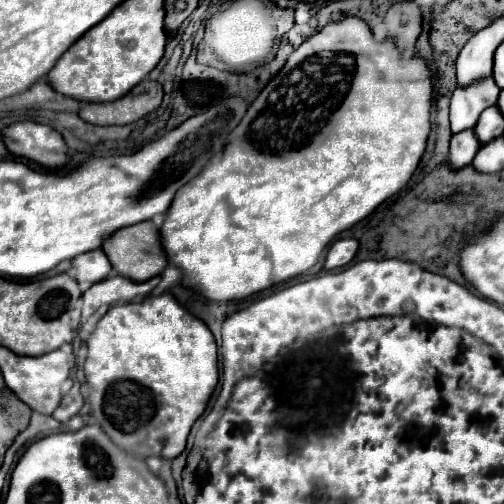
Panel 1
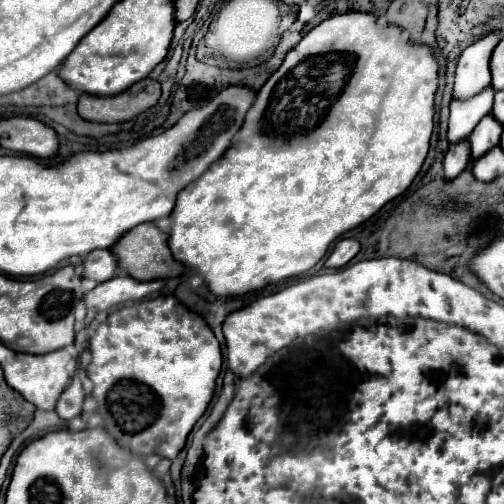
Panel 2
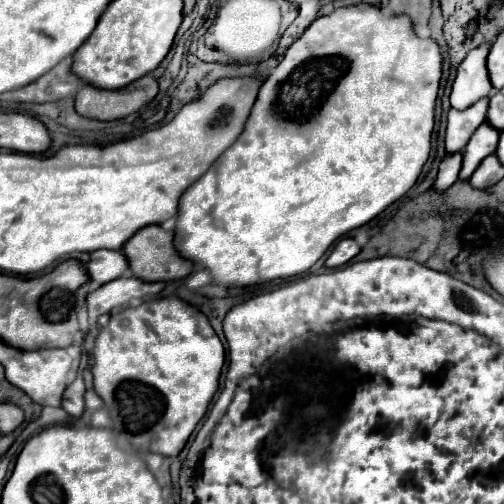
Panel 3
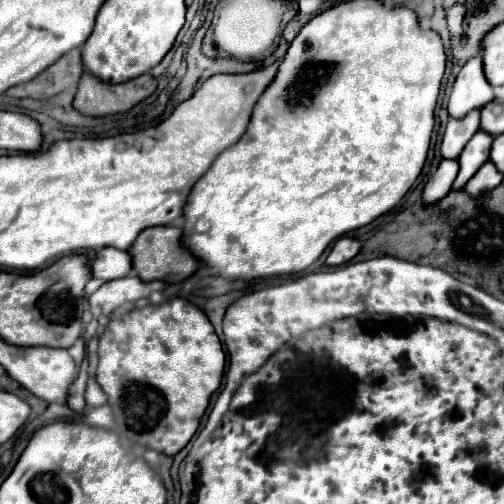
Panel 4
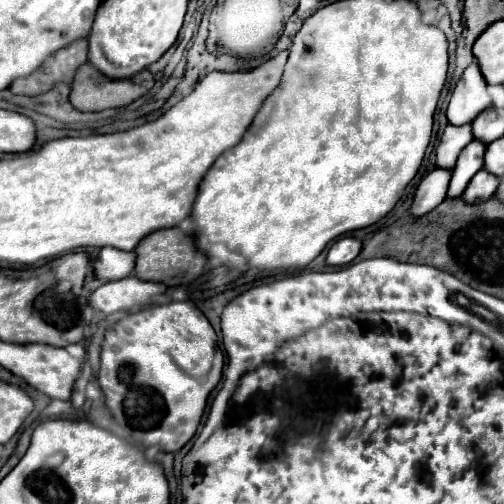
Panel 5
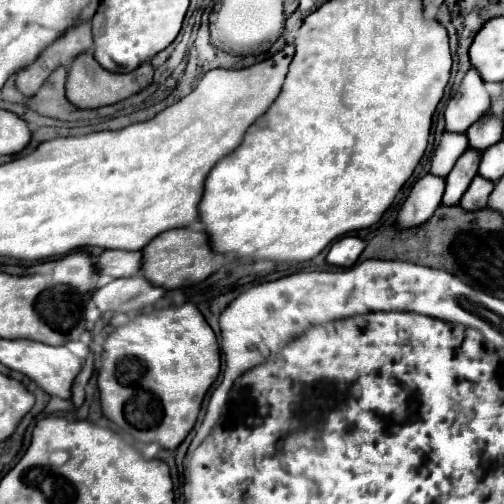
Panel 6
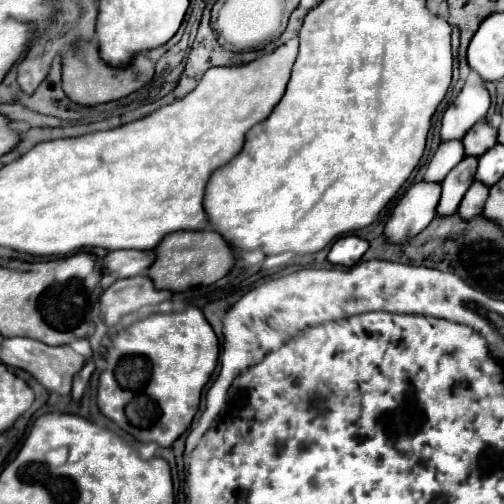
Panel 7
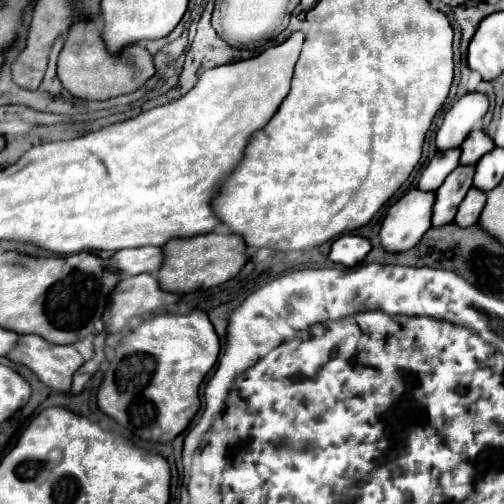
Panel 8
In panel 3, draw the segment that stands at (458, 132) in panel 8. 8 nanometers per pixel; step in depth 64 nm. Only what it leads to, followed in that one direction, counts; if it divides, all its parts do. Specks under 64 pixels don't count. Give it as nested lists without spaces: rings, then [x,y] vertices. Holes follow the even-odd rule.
[[[482,44],[472,48],[456,72],[456,82],[452,86],[450,104],[458,110],[472,106],[476,100],[492,94],[490,76],[486,70],[486,58],[490,52],[490,44]]]

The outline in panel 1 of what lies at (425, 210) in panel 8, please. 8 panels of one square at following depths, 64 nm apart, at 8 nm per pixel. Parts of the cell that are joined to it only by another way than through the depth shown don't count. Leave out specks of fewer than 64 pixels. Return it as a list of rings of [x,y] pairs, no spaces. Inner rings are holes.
[[[468,128],[468,132],[458,132],[452,136],[450,142],[450,166],[452,168],[462,168],[472,162],[480,148],[480,142],[476,138],[474,128]]]

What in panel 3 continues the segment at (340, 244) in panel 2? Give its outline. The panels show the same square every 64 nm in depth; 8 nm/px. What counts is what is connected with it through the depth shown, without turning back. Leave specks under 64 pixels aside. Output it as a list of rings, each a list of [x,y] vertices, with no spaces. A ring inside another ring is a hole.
[[[342,238],[334,244],[330,256],[326,258],[326,266],[328,268],[340,268],[340,266],[348,264],[358,252],[360,252],[360,246],[352,238]]]

